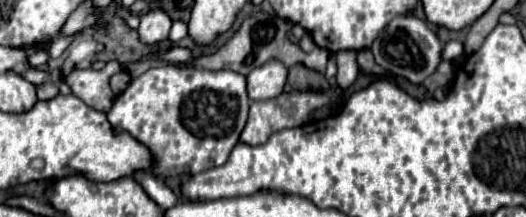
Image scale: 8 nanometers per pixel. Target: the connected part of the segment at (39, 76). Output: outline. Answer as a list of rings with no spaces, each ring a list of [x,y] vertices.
[[[30,67],[30,69],[22,71],[22,77],[26,77],[26,79],[28,79],[30,83],[34,83],[34,85],[40,85],[40,83],[44,83],[44,81],[48,79],[48,75],[46,75],[44,71],[34,69],[34,67]]]

